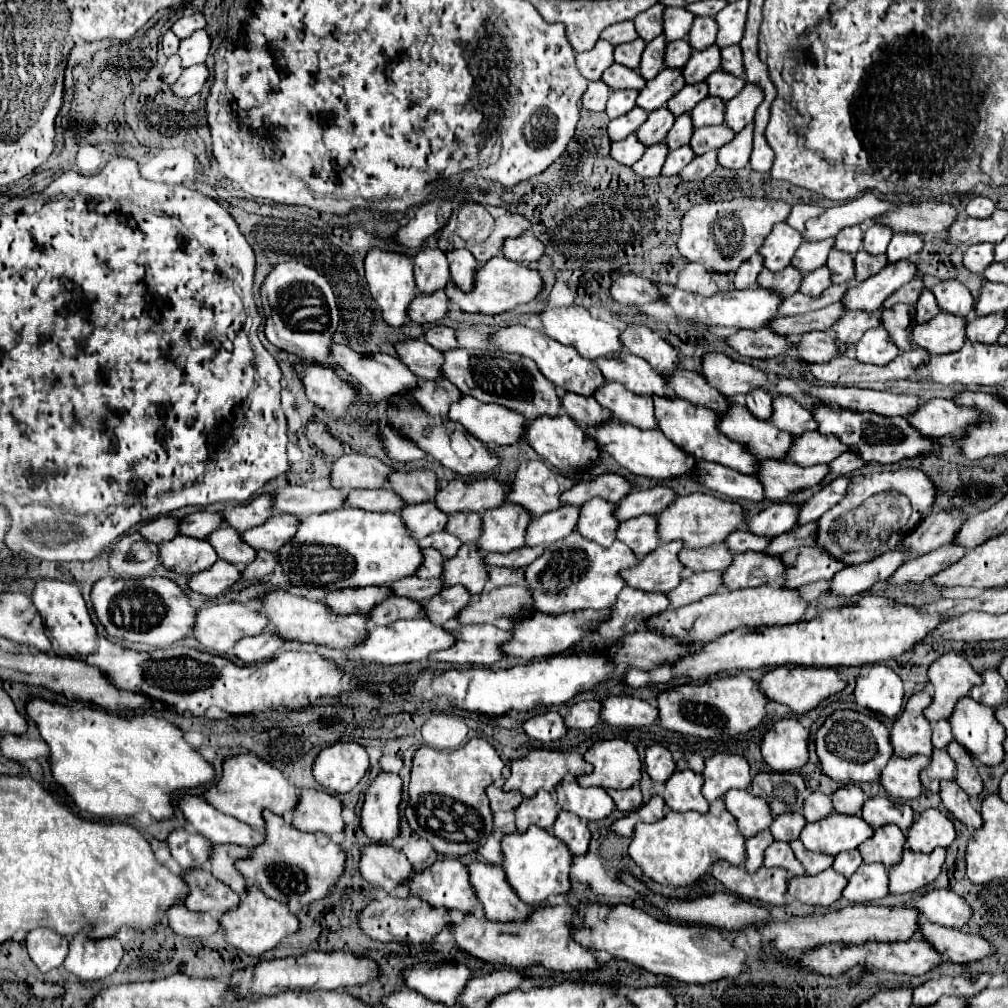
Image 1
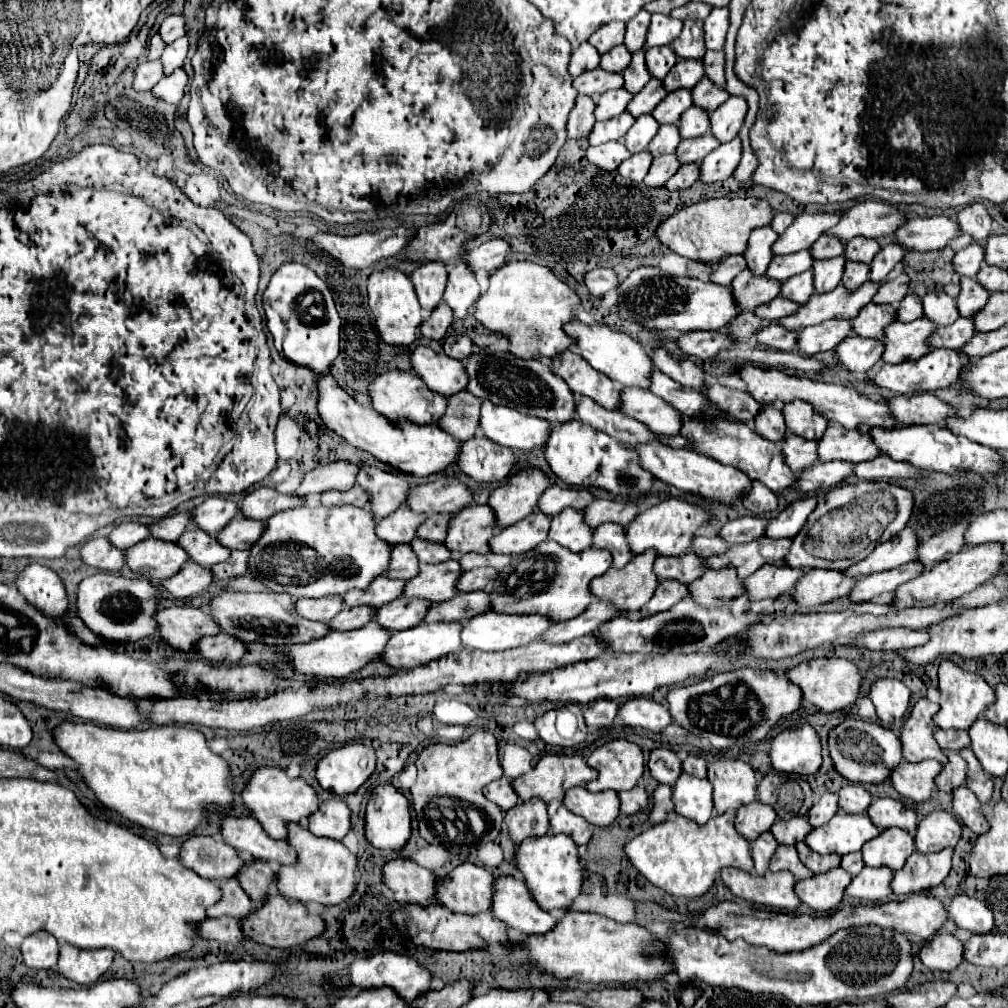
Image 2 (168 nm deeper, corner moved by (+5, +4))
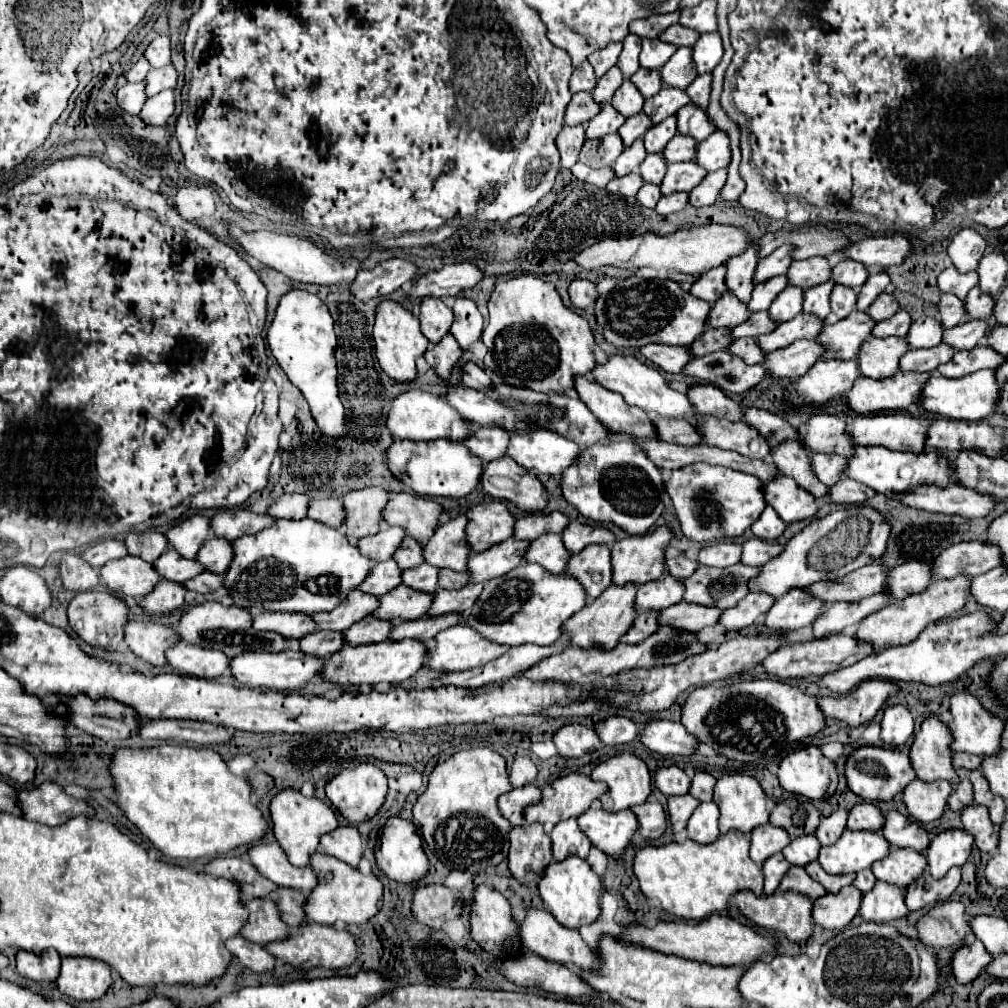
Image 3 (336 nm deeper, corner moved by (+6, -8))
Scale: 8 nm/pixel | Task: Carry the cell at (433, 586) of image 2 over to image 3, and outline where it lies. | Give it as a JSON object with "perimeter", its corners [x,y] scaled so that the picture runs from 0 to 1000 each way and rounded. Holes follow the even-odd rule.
{"perimeter":[[[402,580],[388,584],[388,588],[376,592],[376,602],[368,608],[380,616],[408,616],[420,612],[424,608],[424,600],[428,600],[428,590],[412,588]]]}

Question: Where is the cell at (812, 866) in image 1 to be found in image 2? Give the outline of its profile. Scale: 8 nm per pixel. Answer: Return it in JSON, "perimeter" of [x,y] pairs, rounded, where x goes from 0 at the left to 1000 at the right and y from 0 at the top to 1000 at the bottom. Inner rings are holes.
{"perimeter":[[[796,834],[790,836],[790,844],[792,844],[792,848],[794,848],[794,854],[796,854],[806,866],[817,866],[819,862],[833,858],[833,850],[829,850],[829,848],[813,850],[812,846],[806,846]]]}

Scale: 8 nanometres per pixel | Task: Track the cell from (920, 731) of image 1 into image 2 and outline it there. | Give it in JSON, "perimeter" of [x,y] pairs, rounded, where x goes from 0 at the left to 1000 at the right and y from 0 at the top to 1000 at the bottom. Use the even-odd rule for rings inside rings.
{"perimeter":[[[919,691],[909,695],[893,727],[895,749],[899,755],[905,755],[905,757],[917,755],[917,753],[929,753],[933,757],[938,755],[938,751],[935,749],[935,743],[929,739],[925,731],[925,725],[927,725],[925,709],[931,703],[933,699],[921,695]]]}

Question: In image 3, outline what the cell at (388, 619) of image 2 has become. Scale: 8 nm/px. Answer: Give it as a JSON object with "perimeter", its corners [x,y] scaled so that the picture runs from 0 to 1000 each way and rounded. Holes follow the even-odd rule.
{"perimeter":[[[360,612],[360,616],[344,622],[340,626],[340,634],[346,640],[364,640],[364,638],[376,638],[382,636],[386,632],[388,626],[388,618],[386,616],[376,616],[372,612]]]}

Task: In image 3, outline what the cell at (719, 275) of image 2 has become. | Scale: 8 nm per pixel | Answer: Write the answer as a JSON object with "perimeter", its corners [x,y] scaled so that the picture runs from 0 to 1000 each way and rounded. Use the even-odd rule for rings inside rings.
{"perimeter":[[[713,263],[713,265],[707,265],[703,269],[699,269],[697,273],[693,273],[693,277],[686,283],[684,291],[691,297],[697,297],[701,301],[709,301],[719,289],[721,285],[717,285],[717,275],[719,275],[721,267],[719,263]]]}

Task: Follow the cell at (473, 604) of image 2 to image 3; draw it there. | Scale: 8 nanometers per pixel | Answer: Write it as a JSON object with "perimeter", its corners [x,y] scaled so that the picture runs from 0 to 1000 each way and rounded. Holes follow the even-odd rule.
{"perimeter":[[[443,610],[443,612],[418,612],[418,614],[410,614],[410,616],[398,616],[392,618],[392,622],[388,624],[386,634],[388,636],[400,636],[400,634],[412,634],[412,636],[426,636],[428,632],[432,632],[432,628],[453,620],[453,610]]]}

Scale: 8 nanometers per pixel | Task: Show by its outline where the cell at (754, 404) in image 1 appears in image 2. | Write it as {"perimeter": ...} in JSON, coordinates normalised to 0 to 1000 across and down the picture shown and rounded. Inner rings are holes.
{"perimeter":[[[758,402],[750,414],[748,414],[748,424],[750,430],[754,430],[756,434],[764,436],[764,438],[774,438],[774,434],[778,434],[780,430],[780,422],[778,422],[778,414],[776,410],[766,404],[766,402]]]}

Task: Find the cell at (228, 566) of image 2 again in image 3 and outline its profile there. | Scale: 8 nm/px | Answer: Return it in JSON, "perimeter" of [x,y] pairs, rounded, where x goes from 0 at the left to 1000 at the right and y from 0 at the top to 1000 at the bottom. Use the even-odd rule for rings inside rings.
{"perimeter":[[[199,568],[188,576],[184,576],[184,584],[186,586],[195,586],[195,588],[211,588],[213,584],[221,582],[221,570],[213,570],[213,568]]]}

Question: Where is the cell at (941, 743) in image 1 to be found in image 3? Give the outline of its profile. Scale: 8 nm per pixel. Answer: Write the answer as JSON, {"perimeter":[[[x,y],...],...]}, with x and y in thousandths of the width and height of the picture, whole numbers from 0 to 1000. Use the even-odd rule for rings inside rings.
{"perimeter":[[[947,747],[945,749],[945,759],[955,761],[959,765],[973,763],[973,755],[975,755],[975,751],[967,751],[967,749],[961,749],[961,747]]]}

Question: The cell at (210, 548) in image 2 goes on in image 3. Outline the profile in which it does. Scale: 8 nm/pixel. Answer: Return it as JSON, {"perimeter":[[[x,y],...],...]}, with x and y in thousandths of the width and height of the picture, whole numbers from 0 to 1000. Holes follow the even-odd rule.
{"perimeter":[[[172,545],[164,547],[154,559],[152,564],[166,576],[174,576],[174,578],[182,578],[197,568],[201,568],[201,564],[197,564],[197,561],[193,561],[193,555],[184,555],[178,553],[178,549],[174,549]]]}

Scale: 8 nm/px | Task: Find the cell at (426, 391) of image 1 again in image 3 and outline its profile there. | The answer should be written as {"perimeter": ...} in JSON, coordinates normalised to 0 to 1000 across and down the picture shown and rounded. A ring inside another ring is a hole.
{"perimeter":[[[471,422],[471,430],[467,430],[467,438],[461,438],[461,441],[473,453],[479,453],[479,457],[485,459],[503,449],[505,430],[499,426],[479,426],[477,422]]]}

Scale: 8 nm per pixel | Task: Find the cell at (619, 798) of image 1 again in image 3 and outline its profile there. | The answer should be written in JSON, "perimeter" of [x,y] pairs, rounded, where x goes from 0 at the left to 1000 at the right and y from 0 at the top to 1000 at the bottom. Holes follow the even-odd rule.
{"perimeter":[[[644,793],[642,799],[630,799],[630,801],[626,801],[626,805],[634,811],[634,828],[638,832],[650,834],[660,826],[662,809],[654,795]]]}

